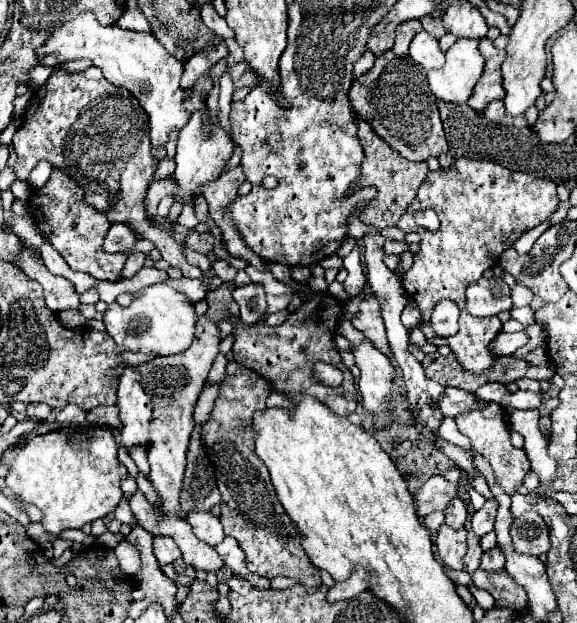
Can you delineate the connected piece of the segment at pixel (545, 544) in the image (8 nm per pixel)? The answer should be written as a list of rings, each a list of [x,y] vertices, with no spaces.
[[[531,510],[513,520],[511,536],[513,536],[513,548],[517,554],[539,556],[539,554],[545,554],[551,546],[549,526],[537,512],[531,512]]]

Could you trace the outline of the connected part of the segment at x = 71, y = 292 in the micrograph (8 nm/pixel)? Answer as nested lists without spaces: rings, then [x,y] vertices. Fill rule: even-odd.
[[[27,248],[21,250],[19,254],[19,266],[27,272],[29,278],[37,280],[43,290],[45,290],[45,302],[53,312],[61,312],[61,310],[77,310],[81,306],[79,296],[75,292],[73,282],[65,280],[63,276],[55,276],[51,274],[39,258],[33,258],[31,252]]]

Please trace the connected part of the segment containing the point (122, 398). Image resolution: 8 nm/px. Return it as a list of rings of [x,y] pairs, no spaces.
[[[127,366],[123,370],[117,396],[119,396],[117,406],[121,408],[119,418],[123,422],[121,446],[127,452],[131,452],[137,446],[149,448],[151,446],[149,422],[153,414],[153,404],[141,388],[141,374],[133,366]]]

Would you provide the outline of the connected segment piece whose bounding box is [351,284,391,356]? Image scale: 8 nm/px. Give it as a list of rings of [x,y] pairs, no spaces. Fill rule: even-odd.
[[[367,284],[363,286],[363,294],[365,294],[365,300],[361,302],[359,310],[353,314],[351,324],[357,330],[361,330],[375,344],[377,350],[381,350],[389,356],[391,350],[389,350],[387,338],[385,338],[385,324],[381,318],[381,306],[379,306],[377,298],[371,294],[371,288]]]

